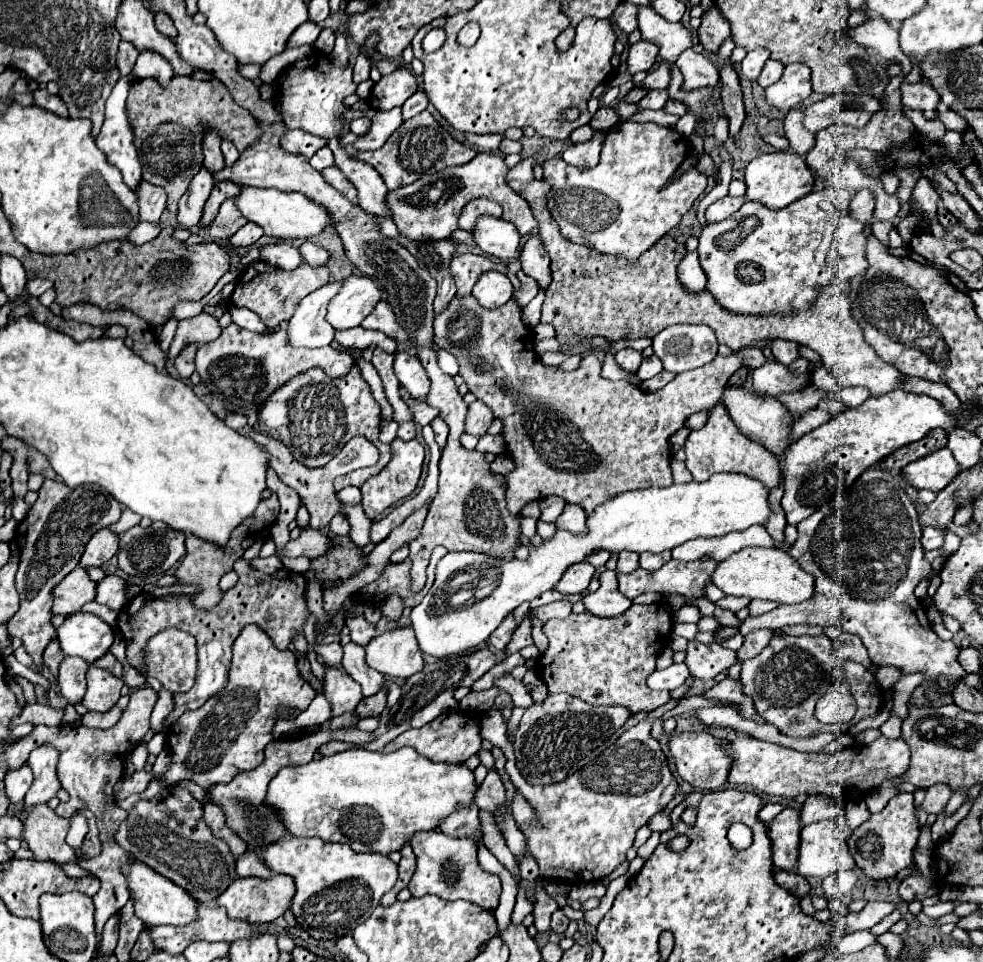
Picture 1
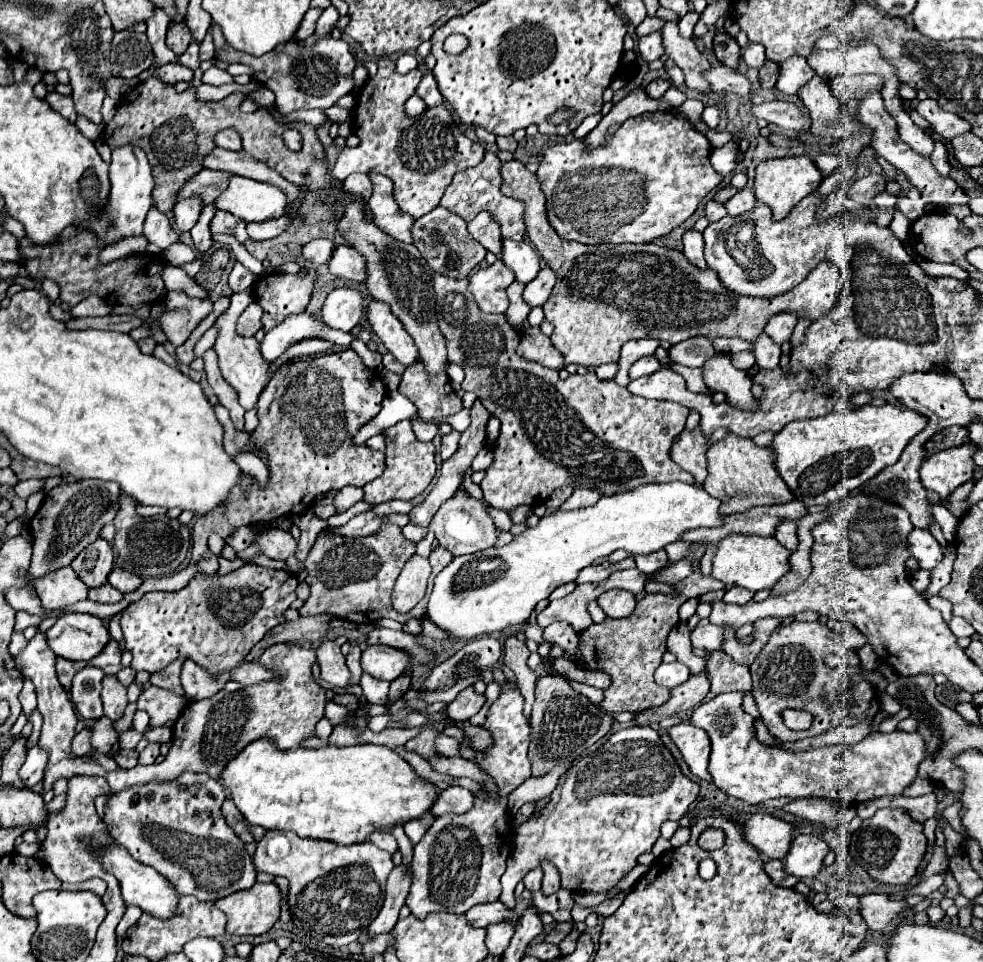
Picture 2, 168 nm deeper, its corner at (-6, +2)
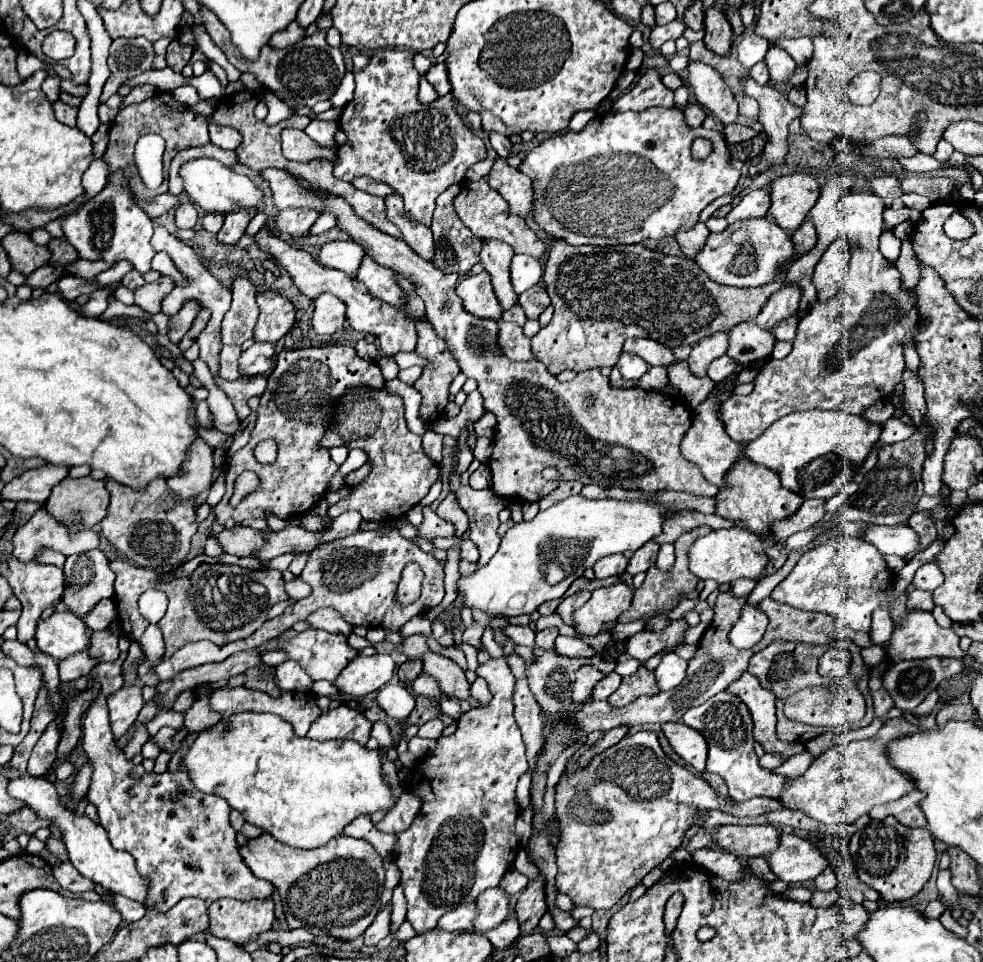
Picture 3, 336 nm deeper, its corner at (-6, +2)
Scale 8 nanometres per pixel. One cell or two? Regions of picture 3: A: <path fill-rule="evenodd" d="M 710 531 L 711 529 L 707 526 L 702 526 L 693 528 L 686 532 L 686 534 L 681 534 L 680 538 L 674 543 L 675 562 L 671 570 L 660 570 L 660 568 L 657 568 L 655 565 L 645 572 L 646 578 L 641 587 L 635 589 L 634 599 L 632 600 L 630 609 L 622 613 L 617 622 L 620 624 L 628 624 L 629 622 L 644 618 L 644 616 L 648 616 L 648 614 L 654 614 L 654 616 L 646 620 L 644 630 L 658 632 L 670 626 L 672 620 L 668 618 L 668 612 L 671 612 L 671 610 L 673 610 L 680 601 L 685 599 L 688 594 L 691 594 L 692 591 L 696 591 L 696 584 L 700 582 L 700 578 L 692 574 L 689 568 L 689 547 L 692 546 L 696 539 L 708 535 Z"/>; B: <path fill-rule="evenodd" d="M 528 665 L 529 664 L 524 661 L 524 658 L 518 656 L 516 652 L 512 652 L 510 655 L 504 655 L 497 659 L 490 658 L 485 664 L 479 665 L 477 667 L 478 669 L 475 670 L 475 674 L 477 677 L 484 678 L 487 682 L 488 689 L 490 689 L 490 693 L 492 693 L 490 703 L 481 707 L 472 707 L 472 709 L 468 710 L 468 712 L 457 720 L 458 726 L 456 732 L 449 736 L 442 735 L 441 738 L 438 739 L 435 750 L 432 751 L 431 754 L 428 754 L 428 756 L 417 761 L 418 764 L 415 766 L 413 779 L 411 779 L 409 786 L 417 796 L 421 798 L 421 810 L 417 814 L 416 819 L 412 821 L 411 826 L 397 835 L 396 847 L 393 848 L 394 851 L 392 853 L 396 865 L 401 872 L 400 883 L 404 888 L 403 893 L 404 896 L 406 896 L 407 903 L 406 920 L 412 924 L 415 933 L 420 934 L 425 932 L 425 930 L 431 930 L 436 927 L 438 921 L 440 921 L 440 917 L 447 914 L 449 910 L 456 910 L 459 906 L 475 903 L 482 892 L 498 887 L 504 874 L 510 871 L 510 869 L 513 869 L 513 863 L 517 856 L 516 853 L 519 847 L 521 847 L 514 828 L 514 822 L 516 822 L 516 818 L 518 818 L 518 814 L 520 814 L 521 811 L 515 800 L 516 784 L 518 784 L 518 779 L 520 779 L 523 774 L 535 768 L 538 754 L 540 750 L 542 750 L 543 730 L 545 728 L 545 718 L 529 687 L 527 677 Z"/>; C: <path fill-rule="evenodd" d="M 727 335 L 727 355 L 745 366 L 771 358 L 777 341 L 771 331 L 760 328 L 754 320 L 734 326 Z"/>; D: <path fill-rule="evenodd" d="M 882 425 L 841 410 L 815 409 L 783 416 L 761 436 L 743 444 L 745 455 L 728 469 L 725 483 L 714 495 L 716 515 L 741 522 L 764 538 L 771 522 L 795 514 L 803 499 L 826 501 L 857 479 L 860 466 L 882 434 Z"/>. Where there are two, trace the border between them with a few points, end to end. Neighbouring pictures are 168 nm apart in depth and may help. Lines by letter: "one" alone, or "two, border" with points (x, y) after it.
A: one
B: two, border (505, 655), (505, 662), (515, 678), (512, 715), (521, 732), (529, 770)
C: one
D: two, border (744, 456), (773, 470), (777, 474), (779, 481), (786, 488), (798, 493), (803, 498)

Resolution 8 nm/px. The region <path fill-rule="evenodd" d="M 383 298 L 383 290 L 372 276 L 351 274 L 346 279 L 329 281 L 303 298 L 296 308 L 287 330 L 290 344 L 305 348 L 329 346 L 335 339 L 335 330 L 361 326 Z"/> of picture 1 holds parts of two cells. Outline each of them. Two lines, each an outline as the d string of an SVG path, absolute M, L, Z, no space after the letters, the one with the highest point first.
M351 274L344 279L338 295L330 300L326 320L335 330L361 326L383 298L383 290L372 276Z
M344 279L329 281L301 300L289 321L287 335L290 339L290 344L293 344L294 347L320 348L329 346L334 341L335 329L327 322L326 315L330 300L338 295L338 291L342 289L343 284Z

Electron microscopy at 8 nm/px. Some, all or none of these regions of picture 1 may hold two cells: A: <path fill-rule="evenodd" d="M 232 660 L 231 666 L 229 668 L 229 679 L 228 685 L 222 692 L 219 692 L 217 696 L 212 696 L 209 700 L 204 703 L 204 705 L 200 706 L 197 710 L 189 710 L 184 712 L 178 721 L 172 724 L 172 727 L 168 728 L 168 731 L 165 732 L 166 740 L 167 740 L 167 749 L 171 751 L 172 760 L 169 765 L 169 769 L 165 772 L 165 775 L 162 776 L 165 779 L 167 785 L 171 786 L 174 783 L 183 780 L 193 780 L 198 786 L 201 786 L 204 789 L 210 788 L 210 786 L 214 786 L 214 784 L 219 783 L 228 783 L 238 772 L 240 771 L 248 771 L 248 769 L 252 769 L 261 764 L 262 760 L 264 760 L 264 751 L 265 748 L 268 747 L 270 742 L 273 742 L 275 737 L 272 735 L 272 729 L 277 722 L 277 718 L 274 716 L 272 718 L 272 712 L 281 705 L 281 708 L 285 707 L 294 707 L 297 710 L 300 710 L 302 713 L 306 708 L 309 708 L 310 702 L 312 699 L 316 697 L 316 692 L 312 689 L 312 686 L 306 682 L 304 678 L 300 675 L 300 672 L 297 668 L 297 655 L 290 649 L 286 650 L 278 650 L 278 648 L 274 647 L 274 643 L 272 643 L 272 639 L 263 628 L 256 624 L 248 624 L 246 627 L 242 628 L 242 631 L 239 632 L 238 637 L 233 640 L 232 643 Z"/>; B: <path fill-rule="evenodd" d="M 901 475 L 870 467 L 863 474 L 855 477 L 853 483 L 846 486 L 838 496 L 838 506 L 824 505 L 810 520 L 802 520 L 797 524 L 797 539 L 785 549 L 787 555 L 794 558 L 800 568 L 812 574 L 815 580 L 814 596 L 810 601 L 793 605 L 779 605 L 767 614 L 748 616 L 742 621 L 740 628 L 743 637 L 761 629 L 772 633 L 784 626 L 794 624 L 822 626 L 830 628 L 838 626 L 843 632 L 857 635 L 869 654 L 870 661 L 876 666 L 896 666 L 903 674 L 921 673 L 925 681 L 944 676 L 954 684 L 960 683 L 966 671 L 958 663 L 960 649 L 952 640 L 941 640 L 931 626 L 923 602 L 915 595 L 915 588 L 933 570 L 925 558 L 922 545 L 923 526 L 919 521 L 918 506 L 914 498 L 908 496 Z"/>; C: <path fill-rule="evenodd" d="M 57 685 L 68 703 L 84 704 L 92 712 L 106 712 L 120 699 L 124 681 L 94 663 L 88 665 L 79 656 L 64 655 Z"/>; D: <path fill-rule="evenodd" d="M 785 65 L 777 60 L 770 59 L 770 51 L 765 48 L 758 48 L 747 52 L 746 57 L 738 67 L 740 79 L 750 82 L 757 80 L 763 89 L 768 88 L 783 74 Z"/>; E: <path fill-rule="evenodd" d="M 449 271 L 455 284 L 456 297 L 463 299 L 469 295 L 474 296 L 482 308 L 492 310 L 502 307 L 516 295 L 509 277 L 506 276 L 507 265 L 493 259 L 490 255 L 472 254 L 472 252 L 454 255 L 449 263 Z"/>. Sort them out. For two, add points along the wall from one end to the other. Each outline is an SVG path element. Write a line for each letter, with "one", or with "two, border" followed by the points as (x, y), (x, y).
A: one
B: one
C: two, border (89, 665), (85, 671), (86, 687), (82, 693), (81, 703)
D: two, border (769, 59), (763, 64), (757, 81)
E: two, border (505, 275), (500, 271), (486, 271), (473, 284), (471, 294)

